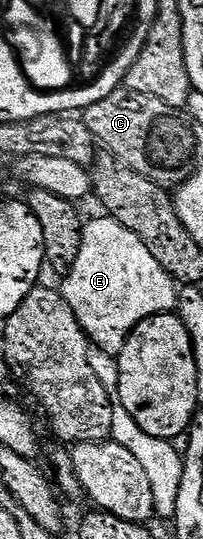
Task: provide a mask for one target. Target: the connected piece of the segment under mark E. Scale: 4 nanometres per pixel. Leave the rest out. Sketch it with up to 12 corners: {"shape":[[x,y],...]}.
{"shape":[[115,217],[83,224],[60,292],[91,346],[179,308],[179,286]]}

